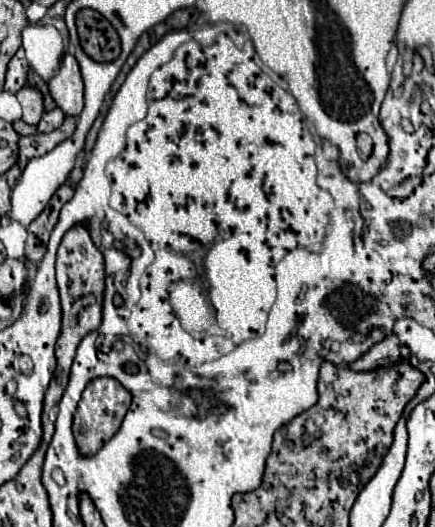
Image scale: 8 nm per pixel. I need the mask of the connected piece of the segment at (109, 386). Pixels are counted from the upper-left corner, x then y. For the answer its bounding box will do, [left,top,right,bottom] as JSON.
[74,376,132,456]

